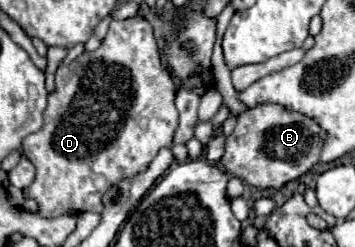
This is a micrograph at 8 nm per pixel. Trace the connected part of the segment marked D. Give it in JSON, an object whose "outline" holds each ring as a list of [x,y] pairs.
{"outline":[[[143,16],[111,20],[109,32],[95,52],[83,52],[69,66],[61,64],[57,68],[55,90],[47,98],[43,118],[43,128],[23,140],[23,156],[27,156],[37,170],[33,184],[27,188],[29,198],[39,202],[41,212],[47,202],[53,202],[53,216],[85,210],[101,212],[101,196],[111,186],[113,176],[123,180],[143,172],[159,148],[171,146],[179,122],[175,84],[171,72],[161,62],[153,26]]]}

